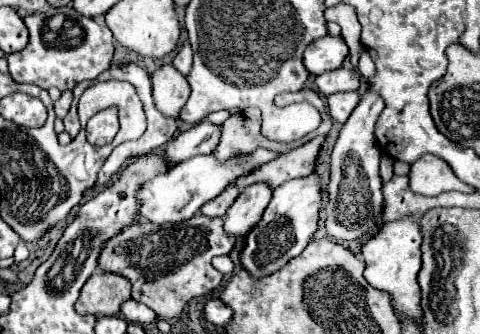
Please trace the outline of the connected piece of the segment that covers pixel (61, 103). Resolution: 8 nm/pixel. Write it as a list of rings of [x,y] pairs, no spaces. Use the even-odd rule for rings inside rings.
[[[64,90],[62,96],[60,96],[60,100],[54,102],[54,110],[56,110],[56,116],[58,116],[58,118],[64,118],[64,116],[68,114],[70,102],[72,102],[72,92],[70,92],[70,90]]]

